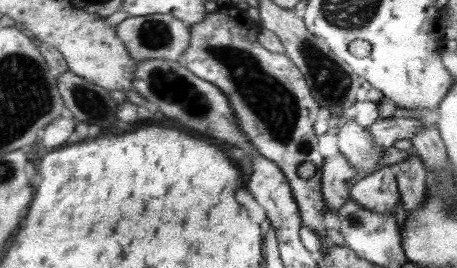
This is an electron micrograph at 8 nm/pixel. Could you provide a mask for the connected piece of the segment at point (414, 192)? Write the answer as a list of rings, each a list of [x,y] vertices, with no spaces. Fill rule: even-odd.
[[[411,155],[397,166],[400,168],[396,174],[400,201],[403,202],[403,210],[410,212],[410,210],[422,206],[426,200],[428,195],[428,168],[417,155]]]

